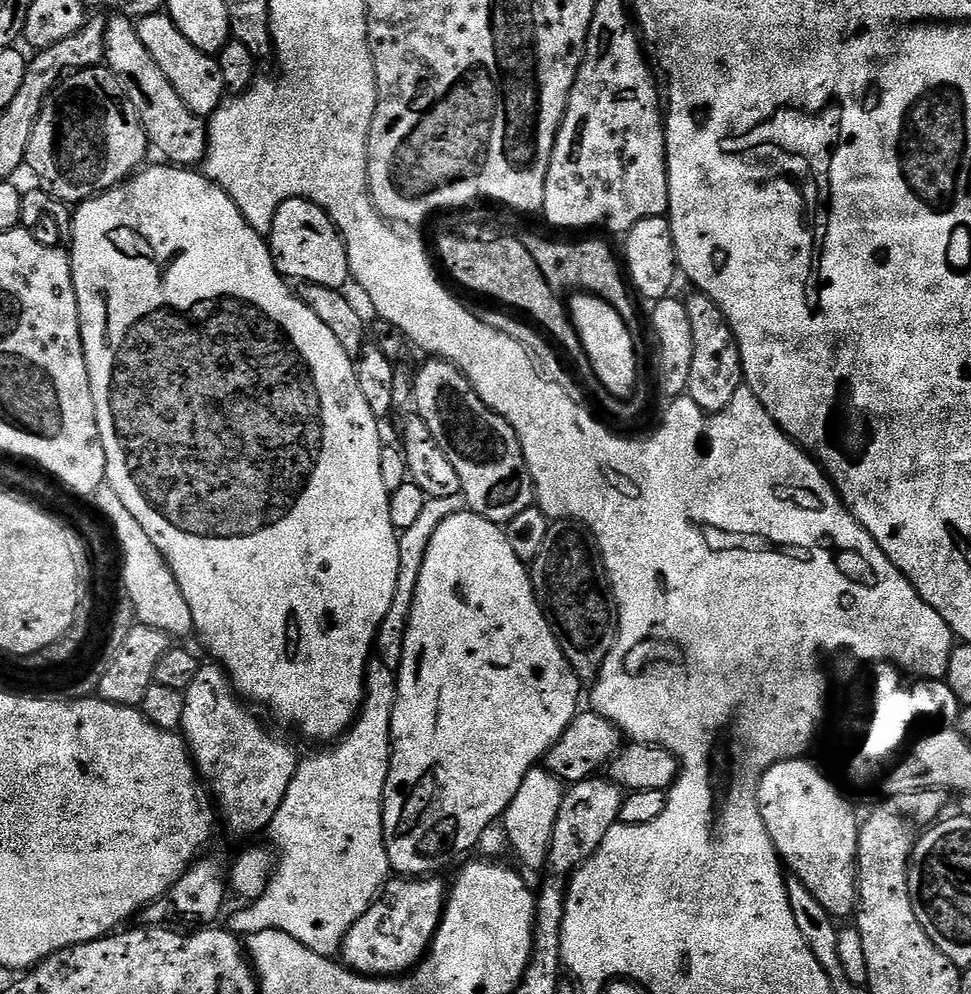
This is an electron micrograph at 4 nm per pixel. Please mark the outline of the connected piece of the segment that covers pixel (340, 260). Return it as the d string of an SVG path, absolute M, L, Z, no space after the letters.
M283 200L272 215L272 228L266 233L266 243L272 250L277 272L285 278L338 289L349 283L348 251L344 239L324 209L309 200Z

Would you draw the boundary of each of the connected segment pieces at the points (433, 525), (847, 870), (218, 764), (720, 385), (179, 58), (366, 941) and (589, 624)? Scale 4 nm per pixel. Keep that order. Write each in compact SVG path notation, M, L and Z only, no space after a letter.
M463 492L452 494L445 498L427 497L416 521L412 523L412 526L401 531L397 539L399 548L399 574L396 582L395 596L388 613L388 619L385 619L381 624L376 643L379 653L380 650L382 652L380 653L380 658L388 667L395 667L400 661L400 645L403 643L405 622L407 621L408 612L412 605L413 592L417 586L417 578L421 570L421 564L424 561L425 548L429 544L434 530L436 530L441 522L448 518L450 514L467 511L469 511L469 507Z
M797 758L766 770L758 786L758 806L783 867L798 877L832 917L851 917L858 907L856 855L861 825L851 802L808 758Z
M204 662L204 663L201 663L201 666L200 666L200 668L199 668L199 669L198 669L198 670L197 670L197 671L196 671L196 673L195 673L195 674L194 674L194 682L190 682L190 686L189 686L189 687L188 687L188 688L185 688L185 689L184 689L184 691L183 691L183 693L184 693L184 705L183 705L183 706L182 706L182 722L181 722L181 723L180 723L180 727L179 727L179 731L180 731L180 732L181 732L181 733L182 733L182 735L183 735L183 738L184 738L184 743L185 743L185 744L187 744L187 746L188 746L188 754L189 754L189 756L191 756L191 757L192 757L192 763L193 763L193 764L195 764L195 766L196 766L196 770L197 770L197 773L198 773L198 776L199 776L199 779L200 779L200 780L201 780L201 781L203 781L203 783L204 783L204 784L205 784L205 785L206 785L206 788L207 788L207 791L208 791L208 792L209 792L209 793L210 793L210 796L211 796L211 792L210 792L210 791L212 791L212 796L213 796L213 797L212 797L212 796L211 796L211 799L212 799L212 800L213 800L213 801L214 801L214 804L215 804L215 800L214 800L214 799L216 799L216 804L217 804L217 805L216 805L216 804L215 804L215 807L216 807L216 808L217 808L217 809L218 809L218 812L219 812L219 808L218 808L218 807L220 807L220 812L221 812L221 814L222 814L222 815L224 815L224 824L225 824L225 826L226 826L226 827L228 827L228 828L232 828L232 832L233 832L233 834L234 834L234 835L236 835L236 836L256 836L256 835L258 835L258 834L259 834L259 832L260 832L260 835L261 835L261 834L264 834L264 833L267 833L267 831L268 831L268 827L269 827L269 826L270 826L270 822L274 822L274 814L278 814L278 806L282 806L282 798L286 798L286 790L290 790L290 782L291 782L291 781L292 781L292 779L293 779L293 778L294 778L294 774L295 774L295 773L296 773L296 765L297 765L297 763L298 763L298 755L297 755L297 756L296 756L296 752L295 752L295 750L294 750L294 749L292 749L292 748L291 748L291 746L290 746L290 745L288 745L288 744L287 744L287 742L286 742L286 741L284 741L284 740L283 740L283 738L282 738L282 737L280 737L280 736L275 736L275 734L274 734L274 733L272 733L272 732L271 732L271 730L270 730L270 729L268 729L268 728L267 728L267 726L266 726L266 725L264 725L264 724L263 724L263 722L262 722L262 721L260 721L260 720L259 720L259 718L258 718L258 717L256 717L256 716L255 716L255 714L254 714L254 713L252 713L252 712L251 712L251 710L252 710L252 711L253 711L253 709L252 709L252 708L251 708L251 707L249 707L249 705L248 705L248 704L247 704L247 703L245 703L245 701L244 701L244 700L243 700L243 699L241 699L241 697L240 697L240 696L239 696L239 695L237 695L237 693L236 693L236 692L235 692L235 691L234 691L234 689L233 689L233 687L232 687L232 685L231 685L231 683L230 683L230 681L229 681L229 679L228 679L228 674L227 674L227 672L225 672L225 671L224 671L224 669L223 669L223 668L221 668L221 667L220 667L220 665L219 665L219 664L217 664L217 663L215 663L215 662Z
M693 291L692 297L684 300L686 314L690 314L690 330L694 334L694 358L690 362L687 396L704 412L721 412L734 394L745 383L742 354L738 350L738 342L726 314L709 298L707 292Z
M163 11L149 12L147 16L139 17L135 21L135 26L138 30L138 38L142 38L142 46L146 46L146 50L150 50L150 58L154 58L154 62L158 62L158 70L162 70L162 74L166 74L170 86L174 86L174 90L178 90L178 98L182 98L182 102L186 102L186 106L190 106L190 110L195 116L201 118L211 116L213 110L226 96L226 85L220 73L219 63L209 53L194 46L194 42L190 42L186 38L186 34L182 34L182 30L178 30L178 26L174 26L172 19Z
M433 874L389 879L366 914L362 914L346 934L338 953L344 967L361 976L381 978L395 978L411 972L424 959L444 913L446 884L440 878Z
M552 520L546 530L546 539L542 541L542 550L538 550L536 557L530 561L530 575L538 606L562 654L581 681L595 681L606 654L616 640L618 605L612 599L612 583L608 581L608 574L604 571L604 561L600 559L600 550L596 547L596 539L591 530L578 520Z

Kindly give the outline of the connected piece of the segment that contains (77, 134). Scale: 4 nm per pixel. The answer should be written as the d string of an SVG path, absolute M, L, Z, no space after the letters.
M97 66L69 71L51 85L34 128L30 130L24 159L27 171L32 171L44 183L41 184L43 191L56 198L61 196L64 200L79 202L113 187L121 178L127 177L133 169L145 163L143 160L147 158L148 152L150 153L148 135L130 98L126 98L115 74L108 71L107 67Z

